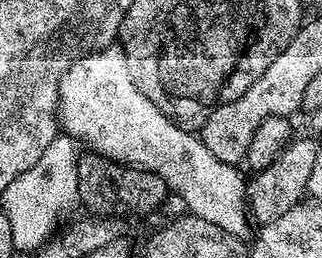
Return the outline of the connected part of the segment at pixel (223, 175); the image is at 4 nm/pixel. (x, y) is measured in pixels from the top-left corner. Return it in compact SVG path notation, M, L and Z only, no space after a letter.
M110 43L104 49L82 56L62 74L57 120L74 142L86 141L92 152L159 175L165 181L166 190L174 189L181 196L192 216L206 217L215 227L223 227L223 231L236 237L250 236L247 177L245 181L238 166L215 159L196 132L180 129L135 87L120 44Z

